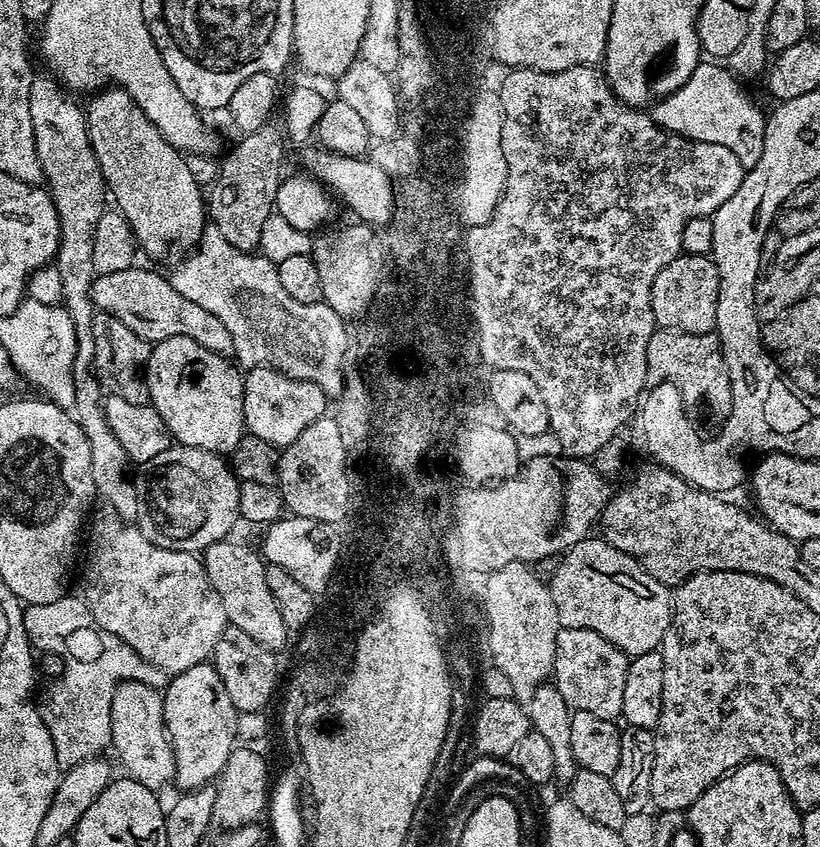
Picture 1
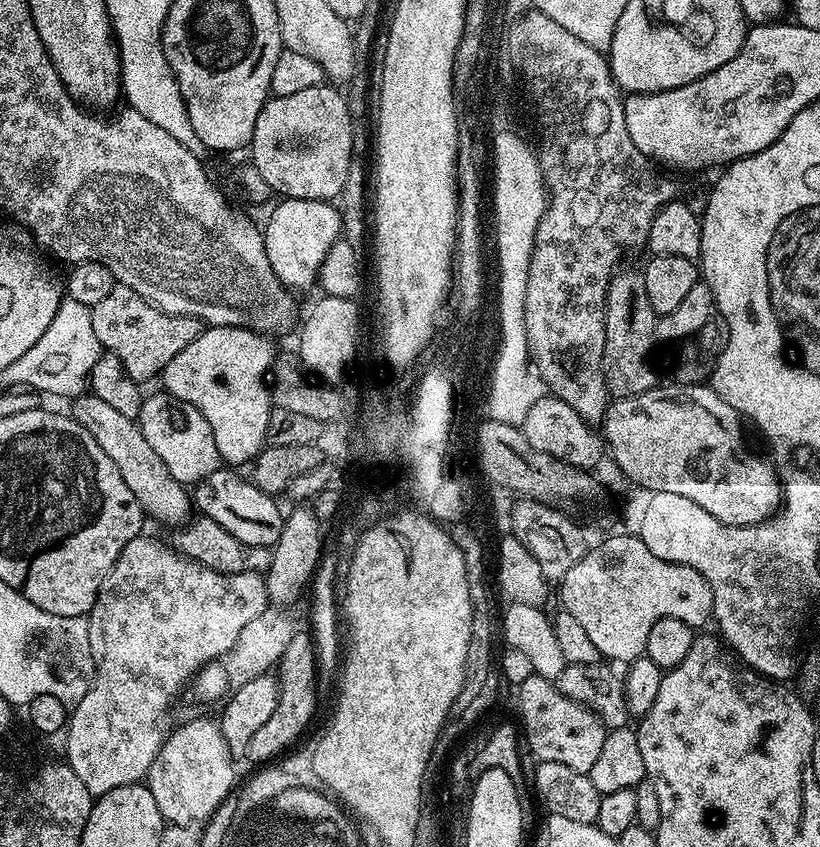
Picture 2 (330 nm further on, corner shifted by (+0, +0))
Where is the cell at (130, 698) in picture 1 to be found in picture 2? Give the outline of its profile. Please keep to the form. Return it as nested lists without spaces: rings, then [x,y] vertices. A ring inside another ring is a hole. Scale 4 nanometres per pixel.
[[[215,719],[212,720],[188,720],[181,728],[173,727],[168,733],[168,739],[165,740],[162,750],[158,754],[158,758],[154,758],[151,770],[148,771],[146,777],[146,783],[150,794],[154,794],[154,802],[158,802],[158,810],[163,814],[165,821],[168,824],[195,824],[197,826],[203,825],[203,820],[208,820],[216,812],[216,807],[225,803],[226,797],[233,791],[236,776],[232,773],[232,760],[234,760],[234,754],[226,746],[226,738],[222,738],[222,730],[219,723]]]

